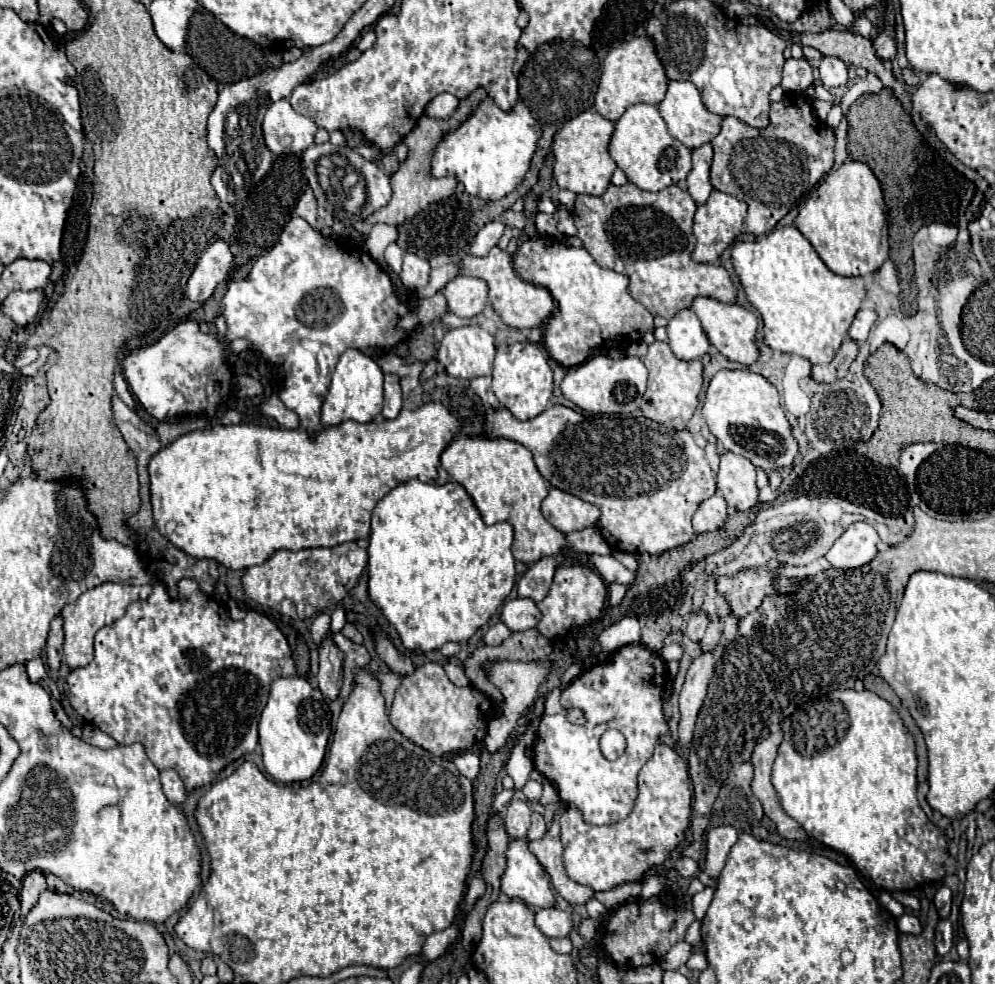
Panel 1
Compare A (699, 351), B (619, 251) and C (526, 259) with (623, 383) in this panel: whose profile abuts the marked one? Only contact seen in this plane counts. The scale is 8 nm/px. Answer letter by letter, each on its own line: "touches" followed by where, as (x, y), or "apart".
A: apart
B: apart
C: touches (585, 359)

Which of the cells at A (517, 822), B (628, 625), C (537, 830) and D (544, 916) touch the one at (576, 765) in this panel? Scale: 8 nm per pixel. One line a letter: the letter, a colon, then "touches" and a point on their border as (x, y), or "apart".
A: apart
B: touches (625, 645)
C: apart
D: apart

